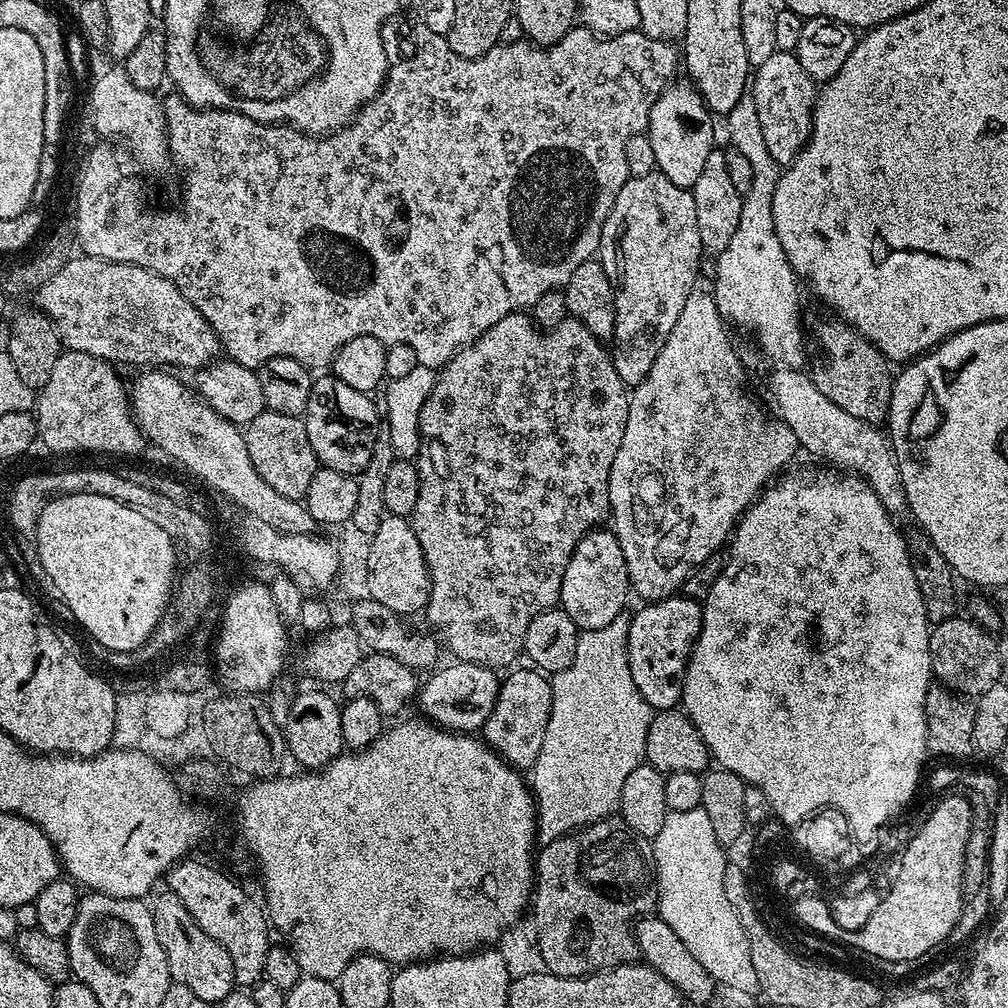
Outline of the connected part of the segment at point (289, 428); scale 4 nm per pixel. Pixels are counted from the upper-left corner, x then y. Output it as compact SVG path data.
M265 410L246 425L243 433L246 450L250 450L250 462L254 462L254 470L262 474L262 482L278 490L282 498L303 501L306 490L310 490L310 478L314 478L318 467L303 419Z

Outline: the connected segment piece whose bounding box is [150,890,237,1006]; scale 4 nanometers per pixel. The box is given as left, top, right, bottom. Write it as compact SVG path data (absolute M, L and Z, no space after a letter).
M160 891L151 897L150 907L154 918L154 934L158 934L158 942L162 942L169 977L175 983L186 986L186 990L194 990L198 998L214 1006L219 1005L226 994L237 987L234 966L230 966L230 954L226 954L226 950L222 950L222 946L218 946L218 942L214 942L214 938L210 938L210 934L206 934L198 922L194 922L194 918L190 918L190 910L186 910L178 894Z

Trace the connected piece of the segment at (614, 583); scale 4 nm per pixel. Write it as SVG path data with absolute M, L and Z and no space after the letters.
M593 530L578 542L566 574L562 578L559 607L570 614L577 628L589 632L614 622L625 611L630 597L626 558L616 533L611 530Z

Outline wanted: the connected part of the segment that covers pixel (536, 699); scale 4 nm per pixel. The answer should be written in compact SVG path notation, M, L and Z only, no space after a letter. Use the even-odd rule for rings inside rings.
M513 667L507 673L509 676L506 678L504 676L500 680L497 701L494 702L494 708L486 718L482 729L482 739L511 768L531 770L539 752L542 751L542 741L546 735L546 722L550 722L552 682L545 673L535 667L520 667Z

